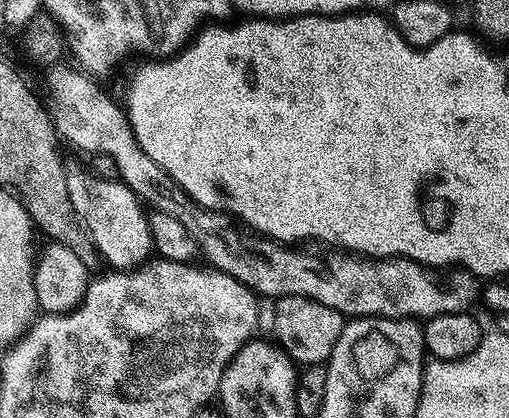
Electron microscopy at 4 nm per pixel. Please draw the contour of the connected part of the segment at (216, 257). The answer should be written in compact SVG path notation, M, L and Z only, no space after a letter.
M57 63L47 70L48 78L45 79L44 85L48 88L48 97L46 96L47 104L50 106L50 116L53 125L56 126L56 132L61 138L64 137L73 145L76 149L81 149L84 153L92 153L91 155L103 155L105 157L110 157L114 159L114 163L118 163L118 171L120 172L120 180L124 182L125 185L129 185L132 190L135 191L137 197L140 198L141 202L145 206L157 209L160 213L165 213L172 221L177 221L179 228L185 233L189 233L194 239L197 250L202 254L204 253L203 260L207 262L209 266L213 269L220 269L226 275L230 275L234 279L238 279L247 289L251 289L253 293L259 295L264 299L275 299L278 297L289 297L290 295L302 295L306 299L314 299L318 303L326 303L326 307L334 307L334 311L343 313L345 318L351 319L354 317L374 317L377 319L383 319L386 317L410 317L413 319L427 319L429 317L437 317L438 315L446 315L447 313L467 313L473 307L472 304L475 301L479 302L482 297L482 285L481 282L476 278L469 269L462 269L459 267L426 267L422 263L418 263L414 259L409 257L365 257L363 255L357 255L351 251L328 251L332 253L311 253L308 249L300 249L304 247L293 247L288 243L281 243L279 241L274 241L270 237L263 235L257 235L252 231L245 231L229 214L219 210L219 209L207 209L202 207L193 201L192 197L180 184L176 182L171 175L165 171L162 167L158 167L158 163L154 163L154 159L150 159L150 155L146 155L146 151L142 151L142 147L138 142L136 142L136 136L132 130L132 123L128 120L127 112L123 108L120 109L115 105L114 102L108 98L108 93L104 89L100 89L101 82L99 80L93 79L89 74L81 71L79 68L73 67L71 64L64 65L65 63Z

